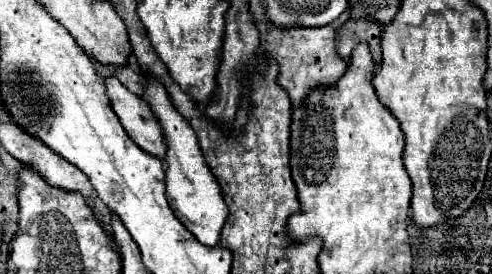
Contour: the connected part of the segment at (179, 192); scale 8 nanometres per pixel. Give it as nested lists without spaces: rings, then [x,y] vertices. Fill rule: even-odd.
[[[143,77],[143,83],[145,83],[143,97],[147,99],[155,117],[159,119],[163,133],[165,133],[167,147],[169,147],[167,149],[167,171],[165,171],[167,173],[167,201],[173,213],[177,215],[177,219],[195,235],[199,243],[207,247],[215,247],[219,243],[221,227],[229,215],[223,195],[221,195],[221,187],[207,167],[203,153],[199,149],[195,131],[189,127],[187,119],[177,113],[165,87],[151,77]]]

